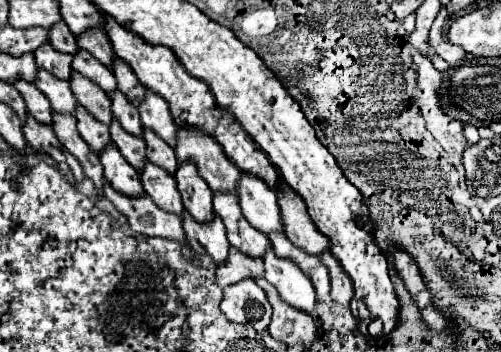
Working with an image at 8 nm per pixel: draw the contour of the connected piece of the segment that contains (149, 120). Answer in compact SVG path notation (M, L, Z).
M147 90L145 98L139 106L139 116L141 116L143 126L157 132L157 136L161 136L169 146L175 146L177 126L175 126L175 120L169 112L169 104L165 98Z

